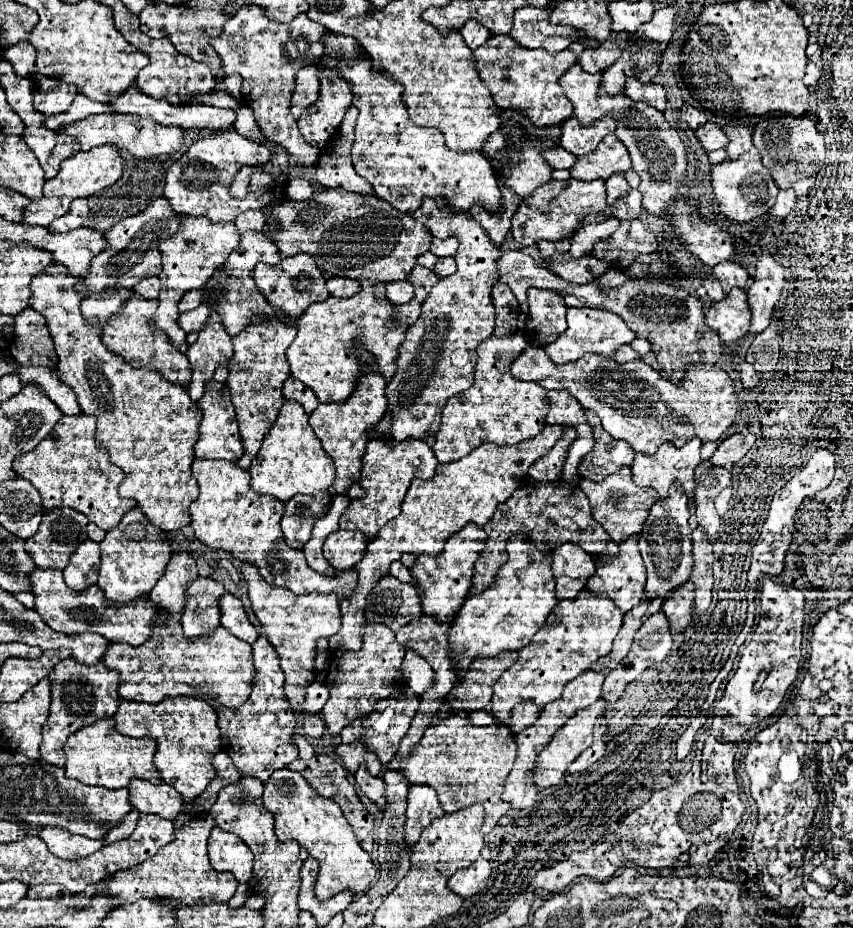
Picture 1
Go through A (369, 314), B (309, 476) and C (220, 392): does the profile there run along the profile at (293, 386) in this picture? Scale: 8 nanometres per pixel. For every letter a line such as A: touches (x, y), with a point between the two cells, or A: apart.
A: touches (308, 386)
B: touches (299, 403)
C: apart

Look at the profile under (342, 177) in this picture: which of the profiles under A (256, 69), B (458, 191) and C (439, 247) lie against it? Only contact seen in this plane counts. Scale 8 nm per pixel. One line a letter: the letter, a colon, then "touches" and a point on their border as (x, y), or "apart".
A: touches (318, 158)
B: touches (350, 152)
C: apart

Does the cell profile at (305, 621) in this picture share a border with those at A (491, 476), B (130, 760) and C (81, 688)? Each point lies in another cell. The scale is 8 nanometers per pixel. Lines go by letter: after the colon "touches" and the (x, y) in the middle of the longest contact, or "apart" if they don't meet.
A: touches (340, 621)
B: apart
C: apart

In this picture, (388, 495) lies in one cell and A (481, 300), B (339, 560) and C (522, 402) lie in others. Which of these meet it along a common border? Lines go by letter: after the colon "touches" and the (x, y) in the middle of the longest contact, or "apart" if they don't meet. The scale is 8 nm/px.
A: touches (397, 442)
B: touches (355, 530)
C: touches (434, 454)

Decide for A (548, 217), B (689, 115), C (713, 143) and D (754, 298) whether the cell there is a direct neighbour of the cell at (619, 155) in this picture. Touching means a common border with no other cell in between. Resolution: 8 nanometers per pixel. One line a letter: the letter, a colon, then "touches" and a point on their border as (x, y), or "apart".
A: touches (588, 181)
B: apart
C: apart
D: apart

